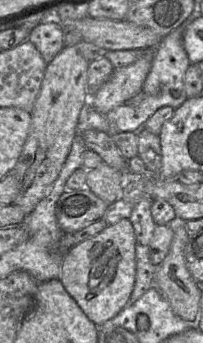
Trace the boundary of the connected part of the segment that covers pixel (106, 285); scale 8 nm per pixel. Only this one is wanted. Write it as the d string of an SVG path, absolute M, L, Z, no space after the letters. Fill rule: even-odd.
M129 219L108 225L94 237L73 246L63 256L59 280L85 315L98 327L127 304L136 275L135 233Z

